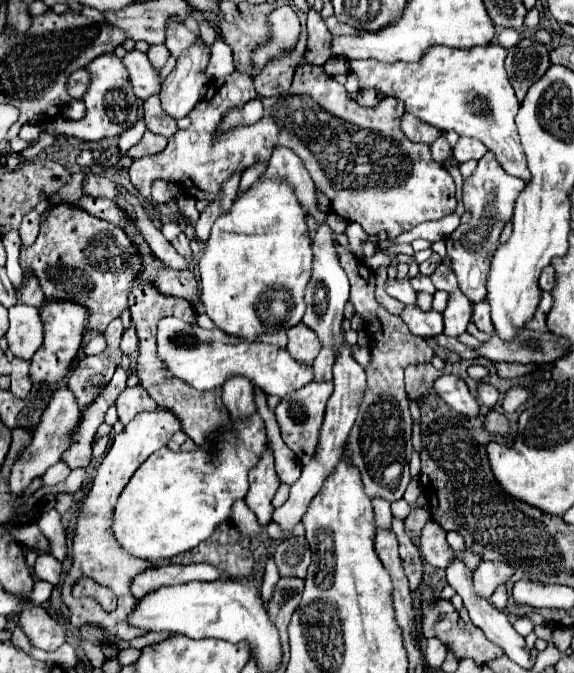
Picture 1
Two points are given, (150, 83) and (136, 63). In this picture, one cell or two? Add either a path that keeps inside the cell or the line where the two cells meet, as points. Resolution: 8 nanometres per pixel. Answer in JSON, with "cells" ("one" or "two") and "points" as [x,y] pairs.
{"cells":"one","points":[[144,71]]}

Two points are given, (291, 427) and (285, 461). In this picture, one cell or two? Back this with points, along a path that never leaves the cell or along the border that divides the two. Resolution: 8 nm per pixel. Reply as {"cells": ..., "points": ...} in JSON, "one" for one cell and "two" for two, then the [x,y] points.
{"cells":"two","points":[[275,411],[282,439],[293,451],[293,454],[296,455],[297,462],[301,466]]}

